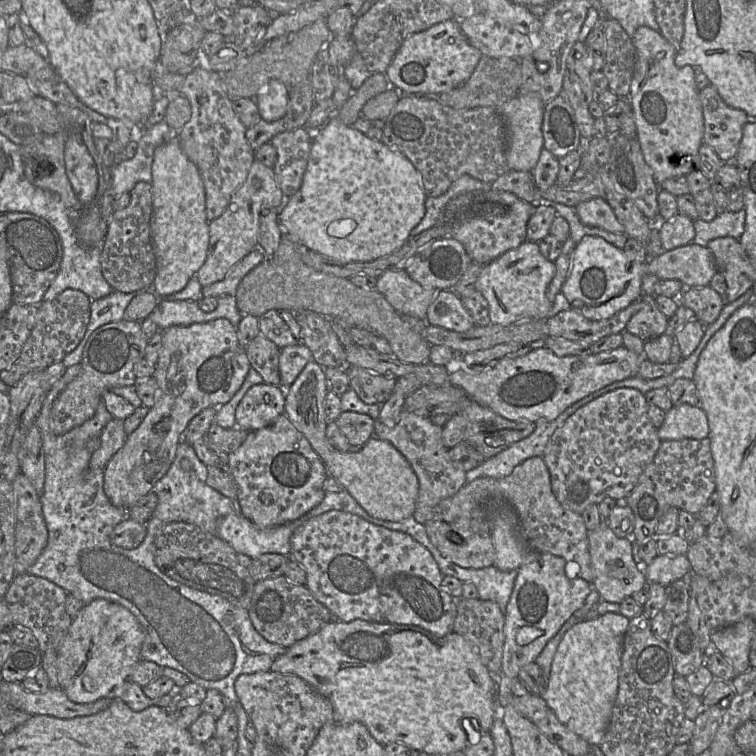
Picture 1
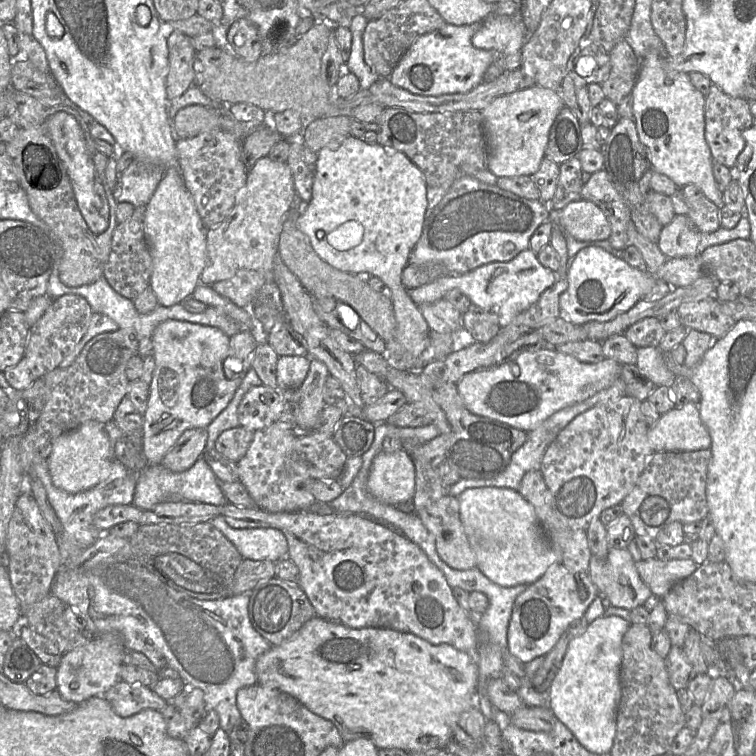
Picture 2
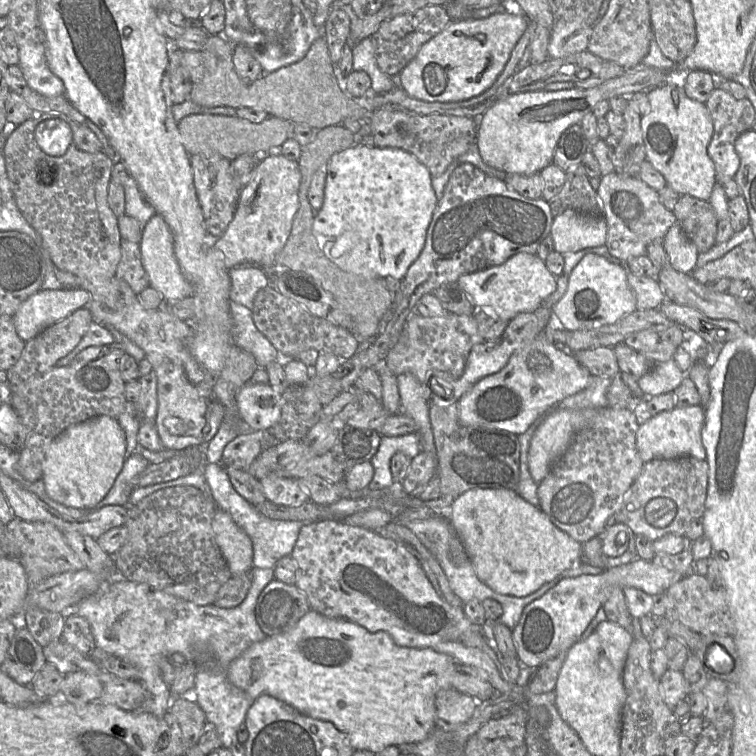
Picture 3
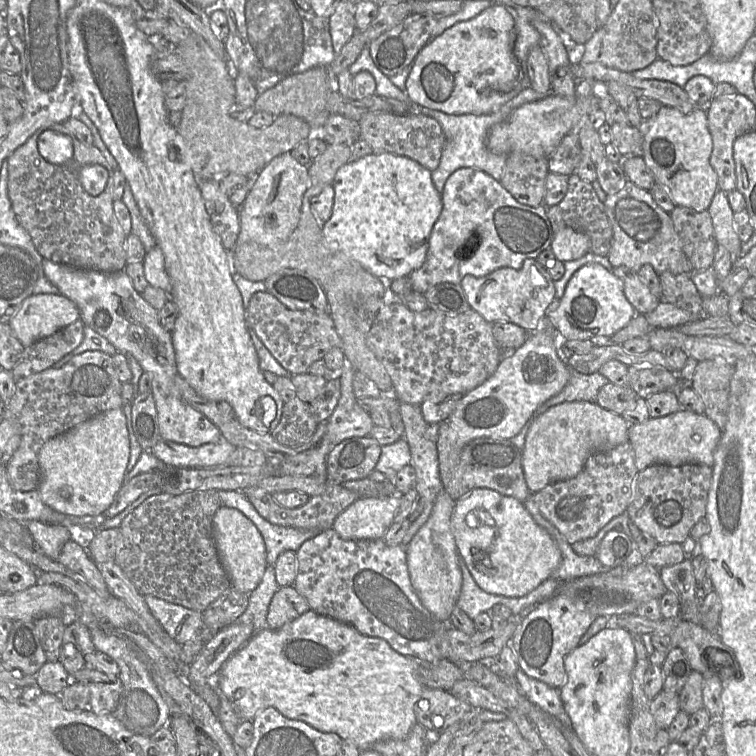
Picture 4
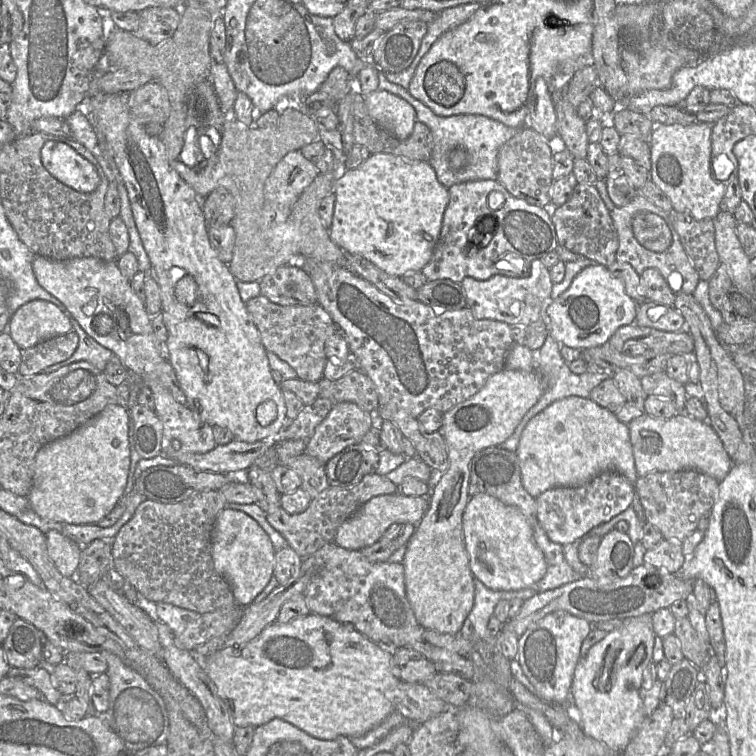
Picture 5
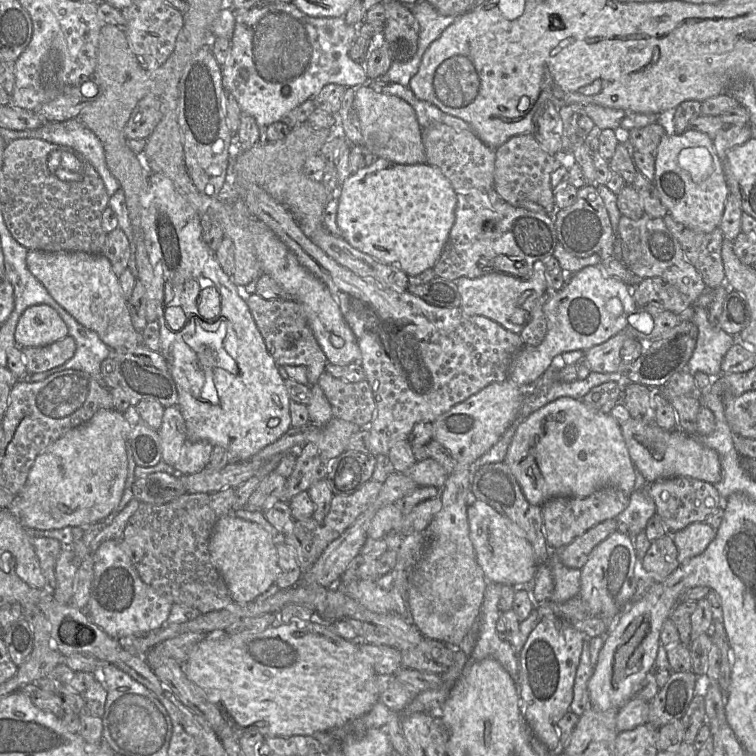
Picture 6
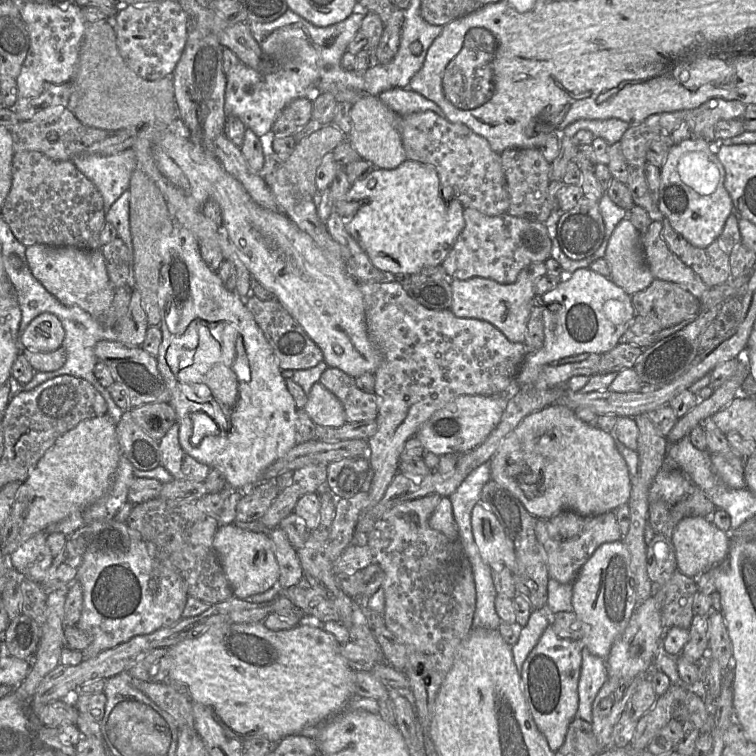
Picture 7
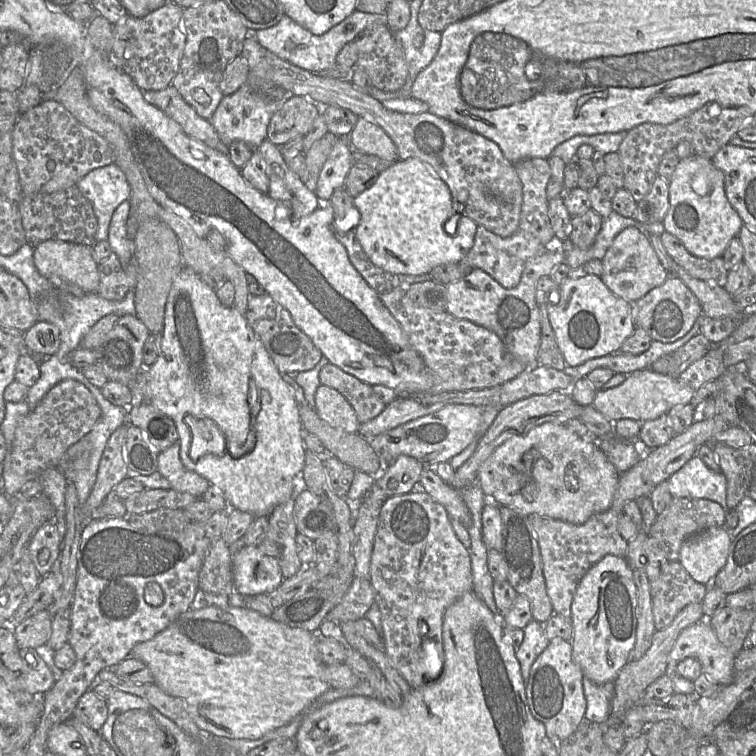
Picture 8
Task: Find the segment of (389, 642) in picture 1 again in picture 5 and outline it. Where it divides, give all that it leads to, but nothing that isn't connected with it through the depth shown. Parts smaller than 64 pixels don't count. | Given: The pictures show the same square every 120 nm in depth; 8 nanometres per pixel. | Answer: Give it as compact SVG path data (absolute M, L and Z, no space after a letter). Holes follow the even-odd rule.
M310 613L307 616L295 619L289 623L273 623L267 626L258 636L239 647L223 647L206 660L202 660L202 668L214 683L219 697L229 711L231 720L236 728L264 725L272 719L282 719L303 730L312 737L322 740L333 740L339 736L358 737L371 731L381 724L393 711L391 691L401 681L393 672L392 650L378 645L354 629L348 629L344 624L328 617Z

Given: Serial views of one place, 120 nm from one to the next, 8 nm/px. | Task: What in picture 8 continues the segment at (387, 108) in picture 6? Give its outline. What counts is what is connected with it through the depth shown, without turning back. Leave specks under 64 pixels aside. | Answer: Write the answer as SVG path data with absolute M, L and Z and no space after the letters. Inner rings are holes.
M359 117L349 135L353 150L378 156L394 163L399 159L396 145L391 137L378 125Z

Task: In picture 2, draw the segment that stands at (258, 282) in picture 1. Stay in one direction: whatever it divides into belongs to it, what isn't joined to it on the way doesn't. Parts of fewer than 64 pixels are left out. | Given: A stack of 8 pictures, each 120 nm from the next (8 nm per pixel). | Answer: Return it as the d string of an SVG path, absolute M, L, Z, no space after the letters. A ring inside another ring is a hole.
M295 191L292 209L285 219L279 238L279 257L298 278L301 285L313 298L333 298L338 303L350 306L372 330L385 342L383 356L388 365L400 370L420 371L423 368L422 354L415 357L407 351L396 337L396 319L392 301L388 293L373 290L367 283L367 276L359 276L338 270L322 260L313 249L308 236L297 227L297 218L306 205Z

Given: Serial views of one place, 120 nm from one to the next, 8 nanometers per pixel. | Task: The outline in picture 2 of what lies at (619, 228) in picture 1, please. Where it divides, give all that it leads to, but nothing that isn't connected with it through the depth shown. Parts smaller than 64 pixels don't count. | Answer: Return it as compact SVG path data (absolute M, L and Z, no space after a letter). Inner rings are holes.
M578 200L557 212L554 221L563 231L579 241L607 240L611 234L610 223L604 212L593 202Z

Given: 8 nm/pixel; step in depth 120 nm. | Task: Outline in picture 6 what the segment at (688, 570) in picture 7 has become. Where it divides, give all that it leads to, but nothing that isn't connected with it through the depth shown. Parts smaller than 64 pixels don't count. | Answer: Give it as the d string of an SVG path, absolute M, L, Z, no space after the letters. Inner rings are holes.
M697 522L671 535L677 547L678 561L683 564L705 551L714 540L716 530L705 522Z

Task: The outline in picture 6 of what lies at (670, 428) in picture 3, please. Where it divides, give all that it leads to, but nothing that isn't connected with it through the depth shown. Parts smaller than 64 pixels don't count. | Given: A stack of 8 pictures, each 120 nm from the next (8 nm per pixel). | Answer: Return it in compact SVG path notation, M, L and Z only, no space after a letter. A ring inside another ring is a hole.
M630 418L621 425L622 434L634 466L648 484L655 481L690 477L715 485L721 479L721 465L716 451L680 430L666 431L657 424L646 424Z

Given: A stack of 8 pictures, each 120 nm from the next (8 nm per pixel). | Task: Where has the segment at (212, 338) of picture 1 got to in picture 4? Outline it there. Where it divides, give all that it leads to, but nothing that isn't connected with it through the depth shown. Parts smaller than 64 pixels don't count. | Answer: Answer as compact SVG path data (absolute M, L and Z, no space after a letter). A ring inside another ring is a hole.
M47 259L43 261L43 270L46 278L58 288L60 294L76 304L80 319L86 326L105 337L118 352L132 354L143 371L151 375L152 394L163 440L191 447L220 440L222 434L219 428L181 398L175 382L178 370L172 334L161 326L158 311L134 289L131 279L124 271L105 273L78 269Z

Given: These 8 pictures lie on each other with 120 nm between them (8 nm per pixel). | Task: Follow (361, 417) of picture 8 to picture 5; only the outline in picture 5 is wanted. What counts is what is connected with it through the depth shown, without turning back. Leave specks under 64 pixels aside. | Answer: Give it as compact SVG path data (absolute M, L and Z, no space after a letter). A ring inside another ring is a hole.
M355 369L337 380L322 378L318 383L319 396L329 399L333 404L352 402L373 414L379 408L376 387L361 370Z

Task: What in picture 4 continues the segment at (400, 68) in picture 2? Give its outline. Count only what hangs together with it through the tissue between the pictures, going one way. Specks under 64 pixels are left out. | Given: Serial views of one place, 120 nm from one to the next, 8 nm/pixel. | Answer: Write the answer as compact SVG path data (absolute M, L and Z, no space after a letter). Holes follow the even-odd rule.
M493 3L478 16L454 24L429 41L412 62L406 93L412 101L447 114L486 115L497 112L505 103L530 88L527 60L530 49L540 44L541 36L532 20L538 11L517 4Z

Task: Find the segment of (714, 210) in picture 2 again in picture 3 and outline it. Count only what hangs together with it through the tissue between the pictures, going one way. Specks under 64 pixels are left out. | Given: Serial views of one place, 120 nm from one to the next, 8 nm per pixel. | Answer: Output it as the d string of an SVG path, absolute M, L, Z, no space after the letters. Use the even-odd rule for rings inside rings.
M688 194L680 195L672 212L699 253L707 252L716 244L718 219L709 201Z

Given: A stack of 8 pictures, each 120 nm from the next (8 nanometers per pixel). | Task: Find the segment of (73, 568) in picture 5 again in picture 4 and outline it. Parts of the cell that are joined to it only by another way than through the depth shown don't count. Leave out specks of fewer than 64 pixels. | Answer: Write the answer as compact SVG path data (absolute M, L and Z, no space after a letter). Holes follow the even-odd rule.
M30 520L23 525L33 537L36 548L54 561L57 561L65 543L71 540L70 530L63 525L36 520Z

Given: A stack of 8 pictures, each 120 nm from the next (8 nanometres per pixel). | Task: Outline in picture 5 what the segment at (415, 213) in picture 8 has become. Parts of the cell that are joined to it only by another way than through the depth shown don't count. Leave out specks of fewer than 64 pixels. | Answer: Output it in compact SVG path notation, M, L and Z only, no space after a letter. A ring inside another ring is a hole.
M372 153L359 167L340 172L334 184L334 194L333 221L328 230L332 241L345 253L360 255L397 277L421 271L429 263L440 236L449 191L438 181L428 162L390 153Z

